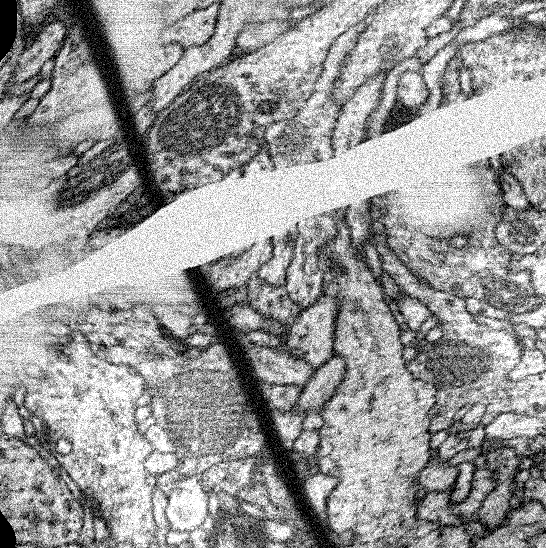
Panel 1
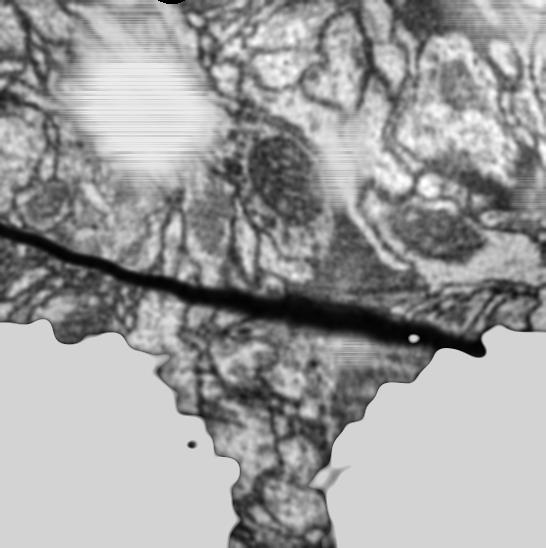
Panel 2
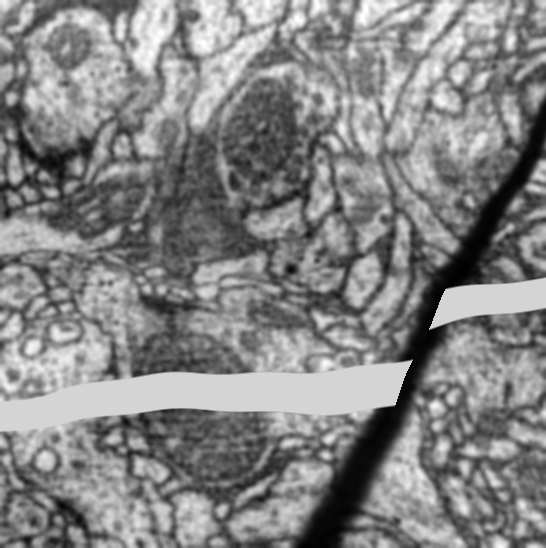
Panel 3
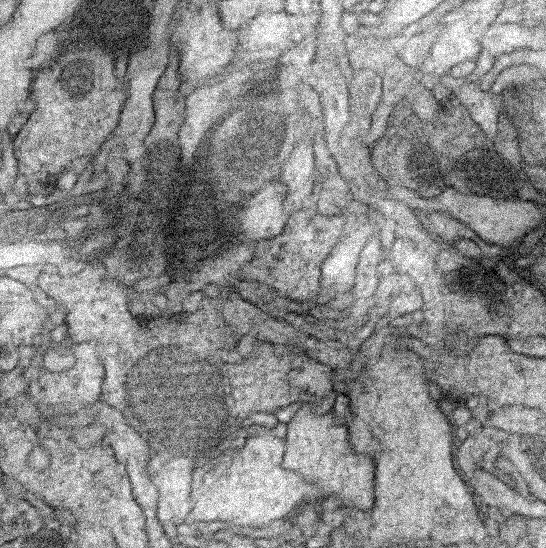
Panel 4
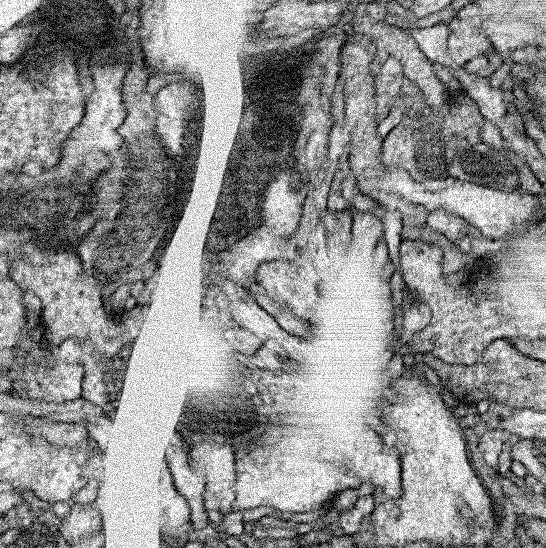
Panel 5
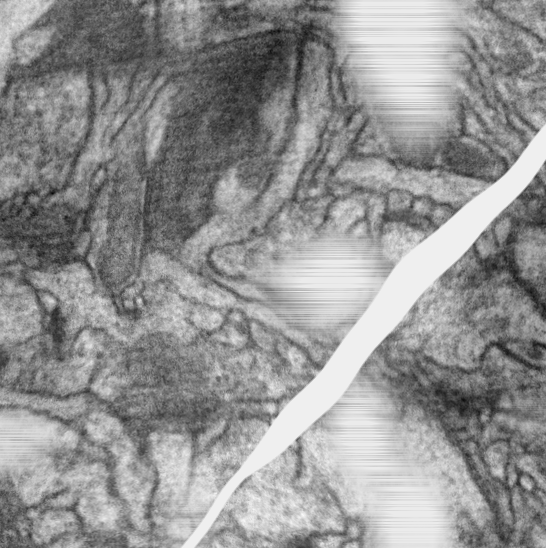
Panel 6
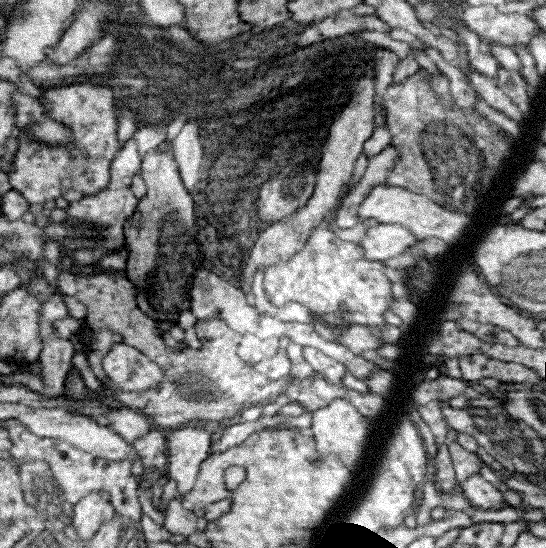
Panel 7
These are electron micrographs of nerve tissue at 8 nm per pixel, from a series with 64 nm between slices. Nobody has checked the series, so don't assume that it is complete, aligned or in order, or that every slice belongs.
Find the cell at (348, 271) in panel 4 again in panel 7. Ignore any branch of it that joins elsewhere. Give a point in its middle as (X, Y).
(387, 240)

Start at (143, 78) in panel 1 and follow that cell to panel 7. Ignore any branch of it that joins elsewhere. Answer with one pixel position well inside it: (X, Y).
(209, 7)

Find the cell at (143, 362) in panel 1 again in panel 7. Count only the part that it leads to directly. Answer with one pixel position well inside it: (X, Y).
(207, 388)

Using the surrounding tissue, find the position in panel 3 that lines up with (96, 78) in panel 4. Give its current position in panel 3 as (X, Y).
(89, 44)

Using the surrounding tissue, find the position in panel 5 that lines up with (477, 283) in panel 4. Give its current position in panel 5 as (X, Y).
(481, 284)

